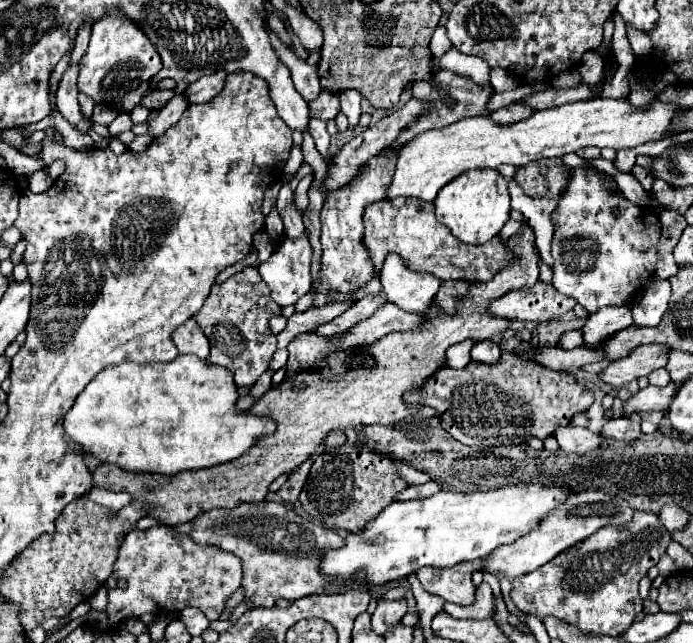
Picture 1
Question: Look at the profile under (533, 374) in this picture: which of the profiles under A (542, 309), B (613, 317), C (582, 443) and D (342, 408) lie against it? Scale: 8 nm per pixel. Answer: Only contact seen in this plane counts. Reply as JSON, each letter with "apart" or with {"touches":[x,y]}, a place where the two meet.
{"A":"apart","B":"apart","C":{"touches":[560,425]},"D":{"touches":[421,385]}}

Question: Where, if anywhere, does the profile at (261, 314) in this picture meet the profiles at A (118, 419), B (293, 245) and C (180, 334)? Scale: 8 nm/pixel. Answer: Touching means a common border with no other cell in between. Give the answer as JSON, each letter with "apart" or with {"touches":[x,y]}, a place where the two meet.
{"A":{"touches":[230,373]},"B":{"touches":[268,287]},"C":{"touches":[204,335]}}

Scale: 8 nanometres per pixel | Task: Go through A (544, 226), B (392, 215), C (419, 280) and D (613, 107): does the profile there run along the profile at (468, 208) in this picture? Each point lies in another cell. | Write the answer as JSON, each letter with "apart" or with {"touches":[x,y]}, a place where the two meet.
{"A":{"touches":[509,194]},"B":{"touches":[457,237]},"C":"apart","D":{"touches":[460,174]}}

